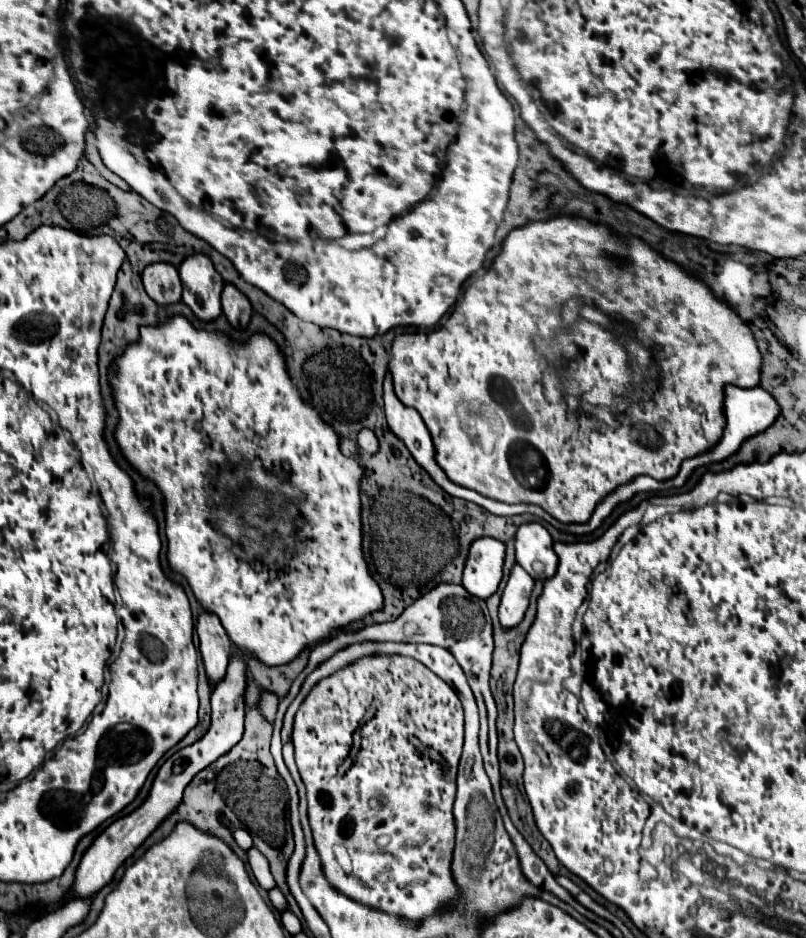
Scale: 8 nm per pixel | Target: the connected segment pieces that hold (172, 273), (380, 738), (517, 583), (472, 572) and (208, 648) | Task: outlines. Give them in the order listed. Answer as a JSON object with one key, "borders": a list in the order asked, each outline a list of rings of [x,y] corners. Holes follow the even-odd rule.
{"borders":[[[[149,264],[143,270],[143,286],[157,304],[173,304],[181,300],[181,280],[173,264]]],[[[367,656],[361,658],[359,662],[347,666],[345,670],[339,670],[337,674],[321,680],[305,698],[305,702],[301,704],[297,716],[295,716],[295,728],[293,728],[293,744],[295,744],[295,760],[297,760],[297,768],[301,774],[301,780],[307,788],[307,802],[309,802],[309,824],[313,830],[313,838],[315,838],[315,846],[319,852],[319,858],[323,860],[323,874],[327,876],[327,882],[343,892],[345,896],[351,896],[351,900],[355,900],[357,904],[367,904],[367,908],[377,908],[377,910],[385,910],[387,914],[405,918],[405,920],[425,920],[428,916],[435,916],[443,910],[449,910],[457,904],[457,882],[453,878],[451,872],[451,856],[453,856],[453,848],[455,848],[455,816],[453,816],[453,802],[455,802],[455,776],[457,776],[457,766],[459,766],[459,758],[461,758],[461,748],[463,748],[463,708],[461,702],[455,694],[455,690],[451,690],[447,686],[447,682],[443,682],[439,676],[435,676],[431,670],[423,668],[423,664],[419,664],[413,658],[407,656]],[[355,730],[359,732],[359,748],[355,754],[353,752],[353,734]],[[409,734],[415,734],[425,746],[435,748],[441,756],[443,756],[443,764],[435,762],[423,754],[419,754],[413,744],[407,740]],[[377,798],[383,800],[383,806],[379,810],[369,806],[369,800]],[[333,846],[343,846],[349,852],[351,858],[351,872],[343,872],[343,868],[337,864],[335,860],[335,852]]],[[[515,564],[509,582],[503,590],[503,598],[499,606],[499,620],[503,628],[513,628],[523,620],[533,588],[535,588],[535,578],[529,576],[519,564]]],[[[479,538],[471,544],[463,572],[463,586],[469,594],[483,600],[495,594],[503,576],[503,558],[505,544],[495,538]]],[[[203,612],[197,620],[197,634],[201,642],[201,656],[203,656],[207,680],[213,688],[227,674],[227,664],[233,652],[233,644],[225,628],[221,626],[219,618],[207,612]]]]}

